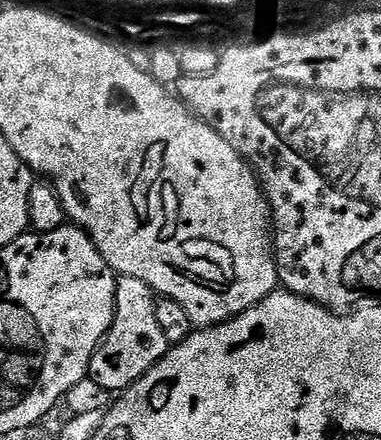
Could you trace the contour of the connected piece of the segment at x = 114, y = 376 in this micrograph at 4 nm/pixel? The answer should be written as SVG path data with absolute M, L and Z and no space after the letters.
M117 277L114 320L104 341L94 352L88 369L88 378L99 387L111 392L129 390L139 378L150 372L150 368L154 368L154 364L158 364L158 360L168 355L170 347L154 313L157 297L156 291L142 280Z

